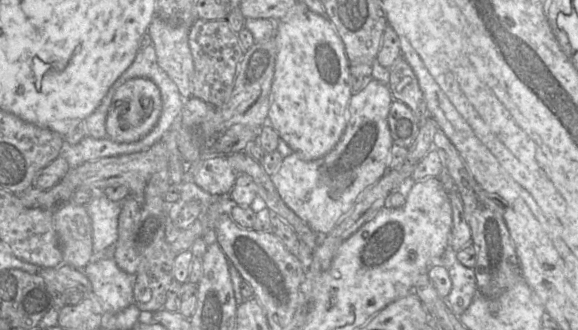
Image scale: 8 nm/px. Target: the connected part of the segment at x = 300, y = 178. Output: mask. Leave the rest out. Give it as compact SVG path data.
M370 80L357 93L353 93L348 104L348 123L334 149L324 157L304 160L296 152L285 157L280 169L271 176L271 181L282 201L318 236L331 232L337 223L351 210L364 190L376 183L388 170L393 145L388 124L388 114L393 98L387 85Z

